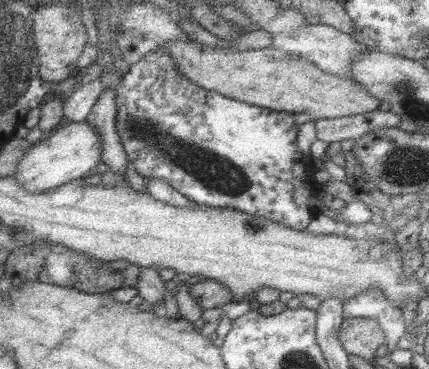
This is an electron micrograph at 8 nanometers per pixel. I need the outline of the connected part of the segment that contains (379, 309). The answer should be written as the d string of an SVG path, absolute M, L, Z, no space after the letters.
M369 287L367 291L362 291L347 301L344 305L343 317L376 319L385 333L387 351L391 353L398 348L397 343L407 330L402 310L389 303L389 299L377 287Z

